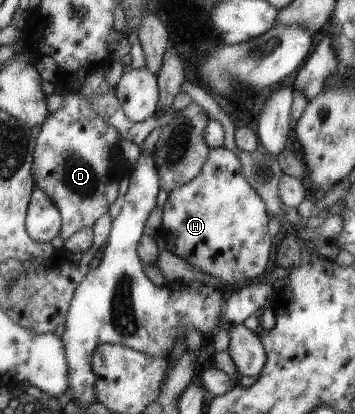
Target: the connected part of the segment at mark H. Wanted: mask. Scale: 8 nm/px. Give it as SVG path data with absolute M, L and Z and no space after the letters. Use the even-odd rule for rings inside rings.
M212 148L202 164L200 172L180 188L168 193L163 206L162 222L159 230L166 242L165 250L186 260L190 266L202 270L204 274L224 282L228 287L236 286L236 282L252 280L254 276L262 274L270 258L272 240L266 230L266 210L264 202L260 200L258 192L248 186L248 180L242 176L240 162L234 152L222 148Z

